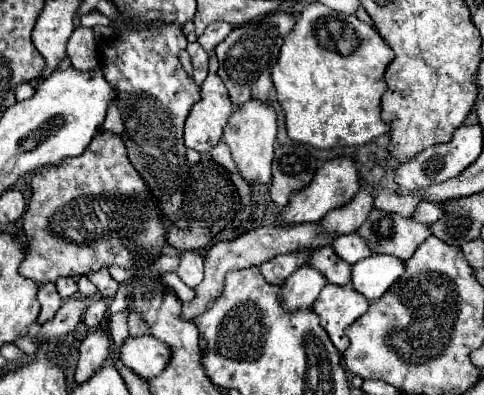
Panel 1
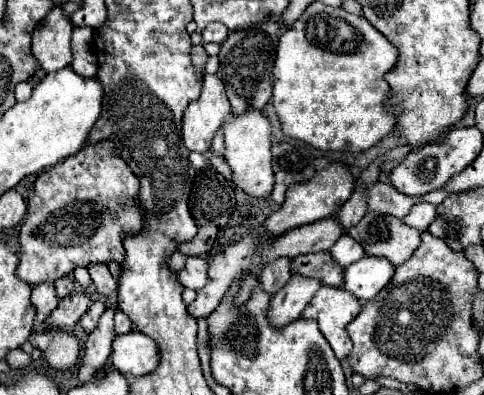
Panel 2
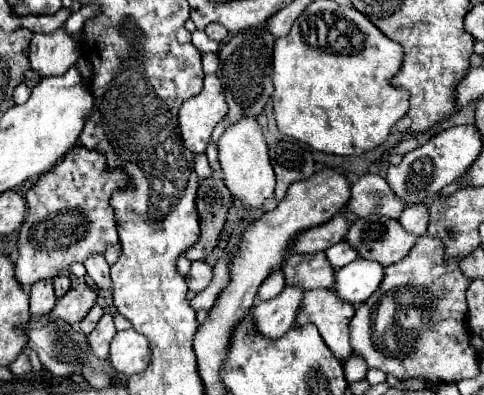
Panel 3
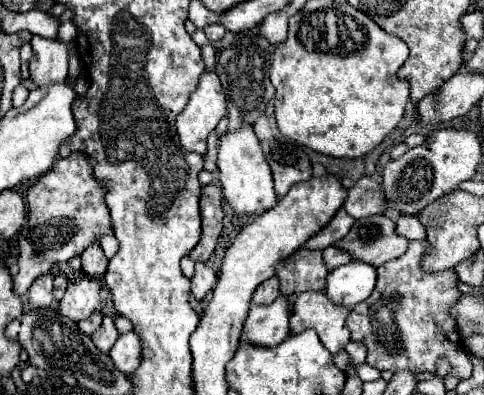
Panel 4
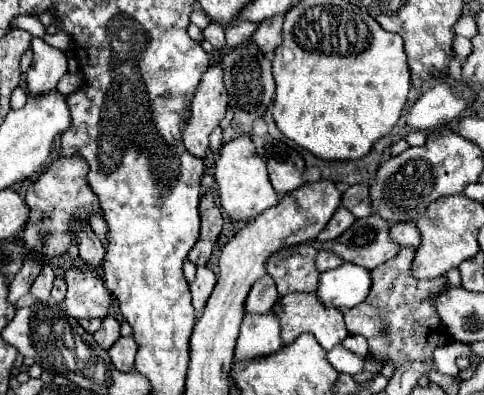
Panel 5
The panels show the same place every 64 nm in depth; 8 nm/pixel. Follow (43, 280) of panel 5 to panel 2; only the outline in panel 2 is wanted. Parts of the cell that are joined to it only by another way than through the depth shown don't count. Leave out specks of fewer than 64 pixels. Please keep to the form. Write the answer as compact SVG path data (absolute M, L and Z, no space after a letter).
M40 284L40 286L34 286L32 290L32 302L36 306L36 322L44 322L50 312L58 306L58 296L56 296L56 290L54 290L54 284Z

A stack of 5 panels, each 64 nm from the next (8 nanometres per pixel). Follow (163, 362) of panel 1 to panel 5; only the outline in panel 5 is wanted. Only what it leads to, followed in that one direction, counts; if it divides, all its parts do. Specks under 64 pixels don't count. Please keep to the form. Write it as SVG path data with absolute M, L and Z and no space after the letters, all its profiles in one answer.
M120 336L114 346L108 350L112 364L122 370L122 372L132 372L134 370L134 356L138 352L138 344L134 336Z

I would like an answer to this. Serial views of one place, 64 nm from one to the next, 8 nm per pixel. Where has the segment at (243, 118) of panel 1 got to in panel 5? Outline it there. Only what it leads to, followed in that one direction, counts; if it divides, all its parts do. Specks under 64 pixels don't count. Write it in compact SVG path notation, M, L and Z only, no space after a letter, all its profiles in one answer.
M250 134L236 136L230 142L222 144L220 158L216 160L216 182L218 182L220 204L232 220L256 218L260 212L276 206L280 200L270 184L268 168L264 160L256 154L256 146Z

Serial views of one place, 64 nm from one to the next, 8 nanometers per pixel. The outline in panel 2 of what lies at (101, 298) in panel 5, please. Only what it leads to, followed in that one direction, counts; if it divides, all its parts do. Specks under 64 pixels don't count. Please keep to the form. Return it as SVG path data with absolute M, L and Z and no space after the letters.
M74 292L74 296L66 296L58 302L58 308L46 320L48 328L60 328L64 332L72 332L74 324L82 318L82 314L90 308L92 300L84 292Z

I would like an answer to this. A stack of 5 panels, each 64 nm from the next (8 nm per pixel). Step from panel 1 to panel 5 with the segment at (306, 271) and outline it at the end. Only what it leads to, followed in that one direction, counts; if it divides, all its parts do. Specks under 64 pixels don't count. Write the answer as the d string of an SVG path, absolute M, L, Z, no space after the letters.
M274 310L266 314L246 314L236 342L236 360L258 358L282 348L280 318Z

